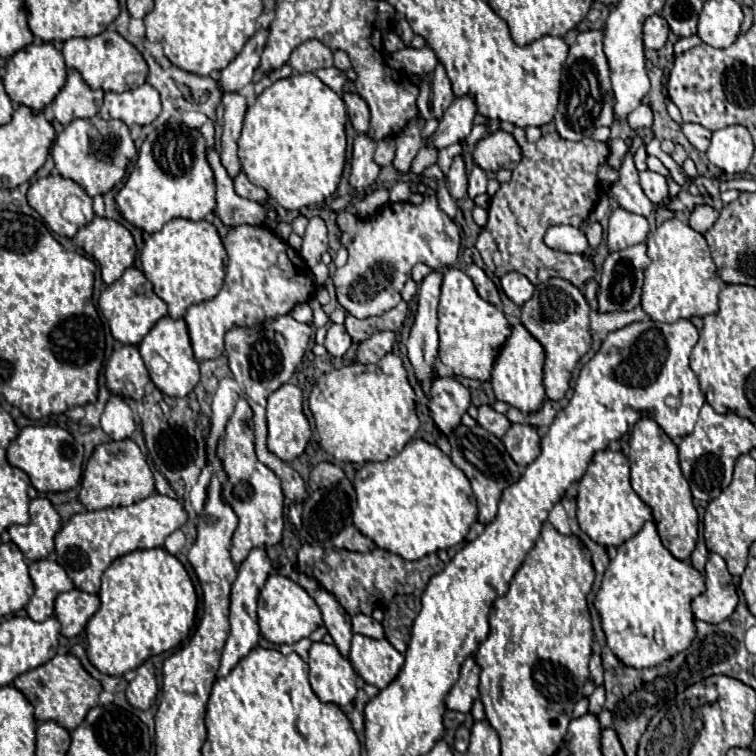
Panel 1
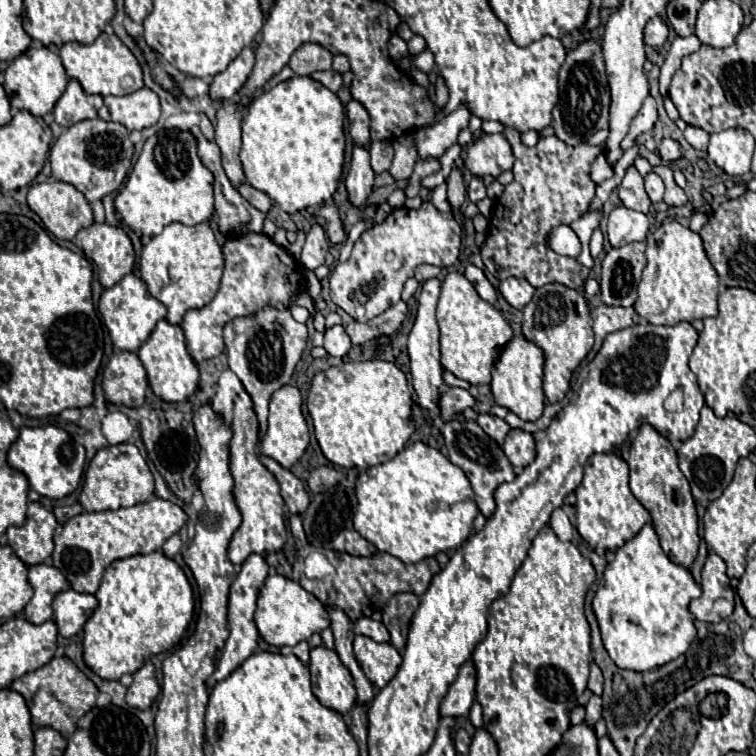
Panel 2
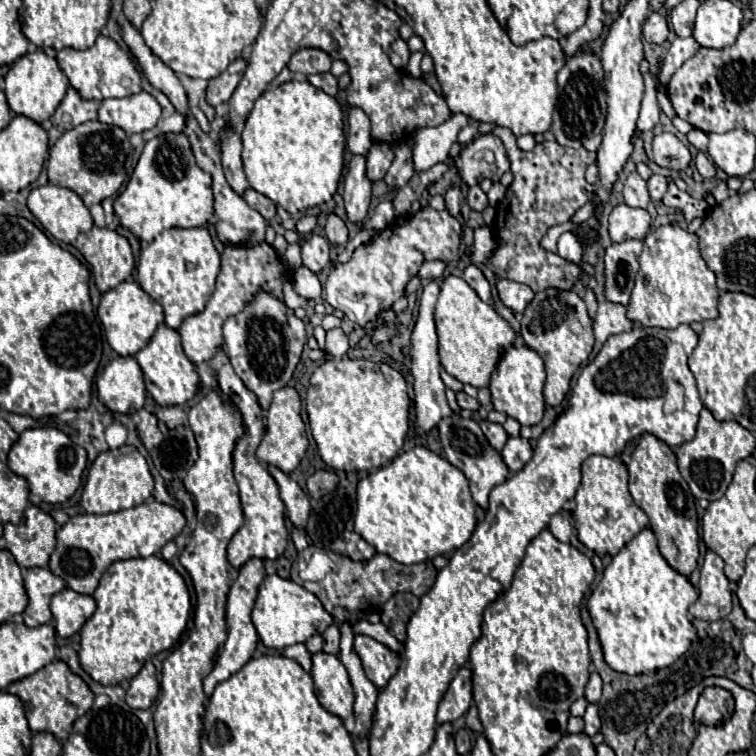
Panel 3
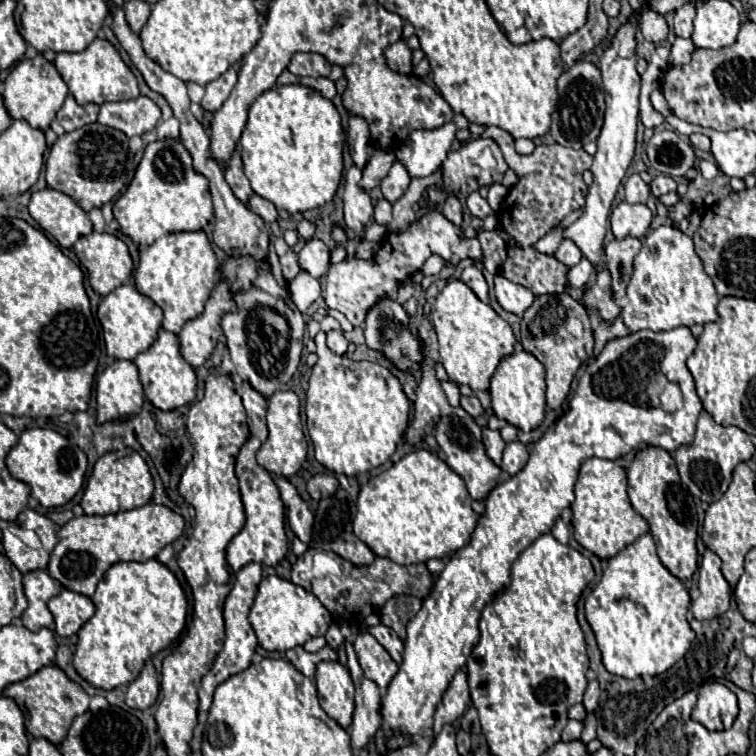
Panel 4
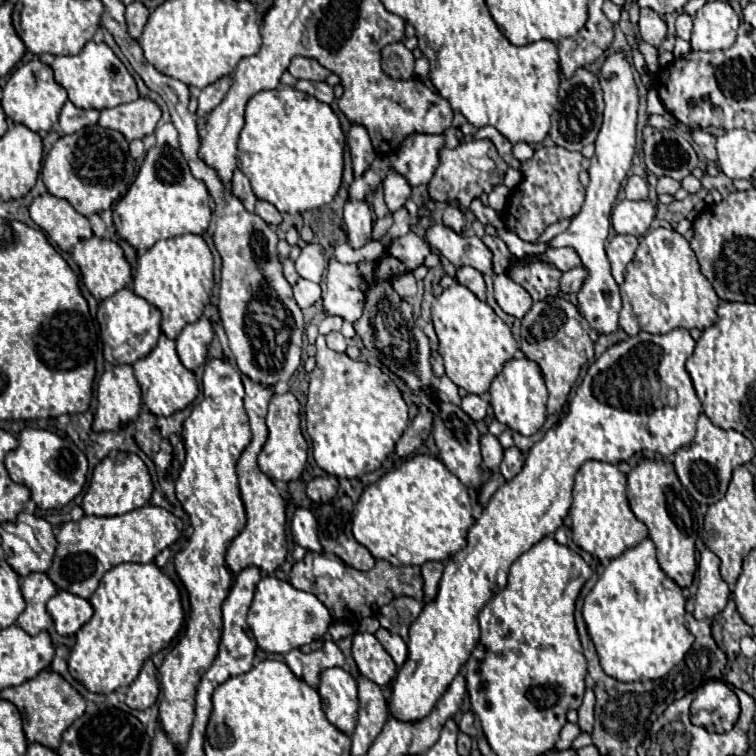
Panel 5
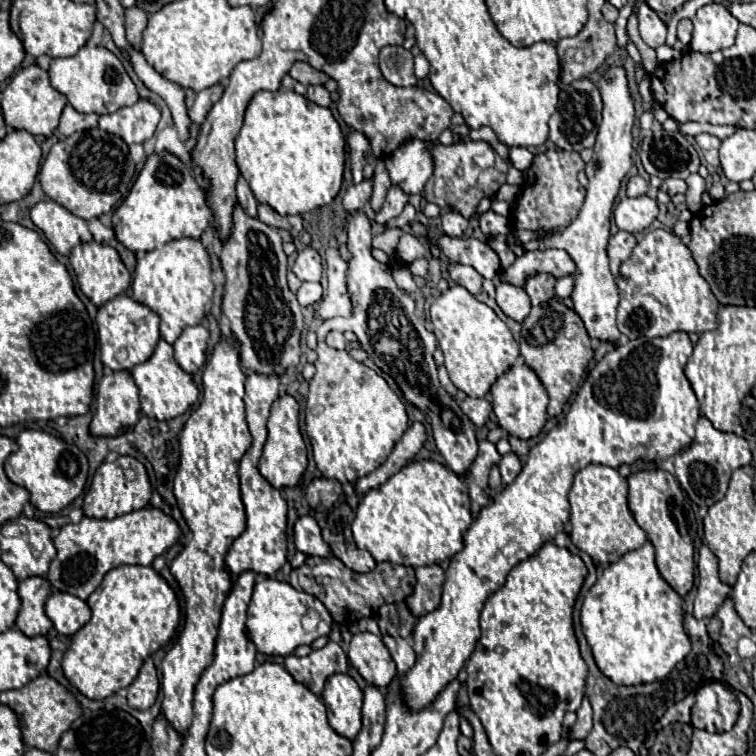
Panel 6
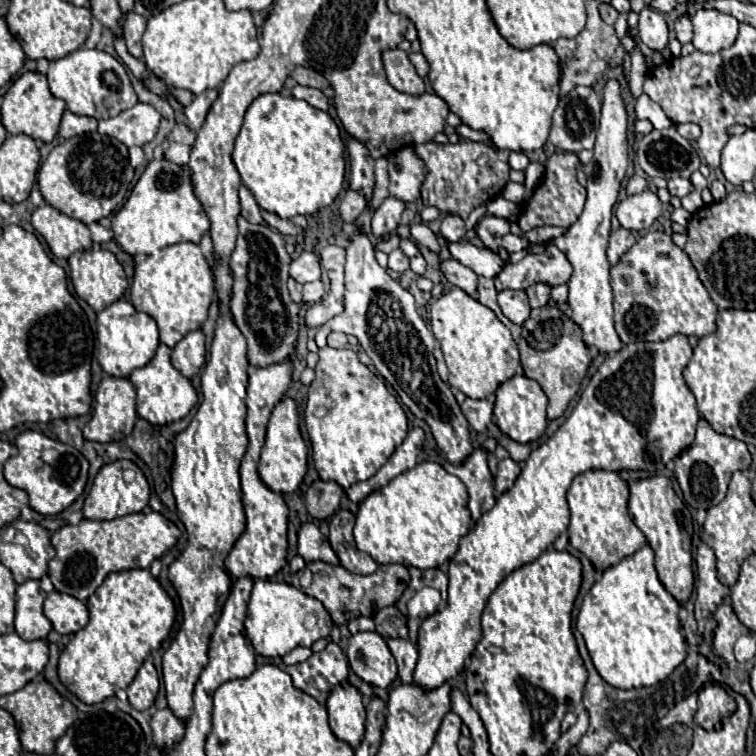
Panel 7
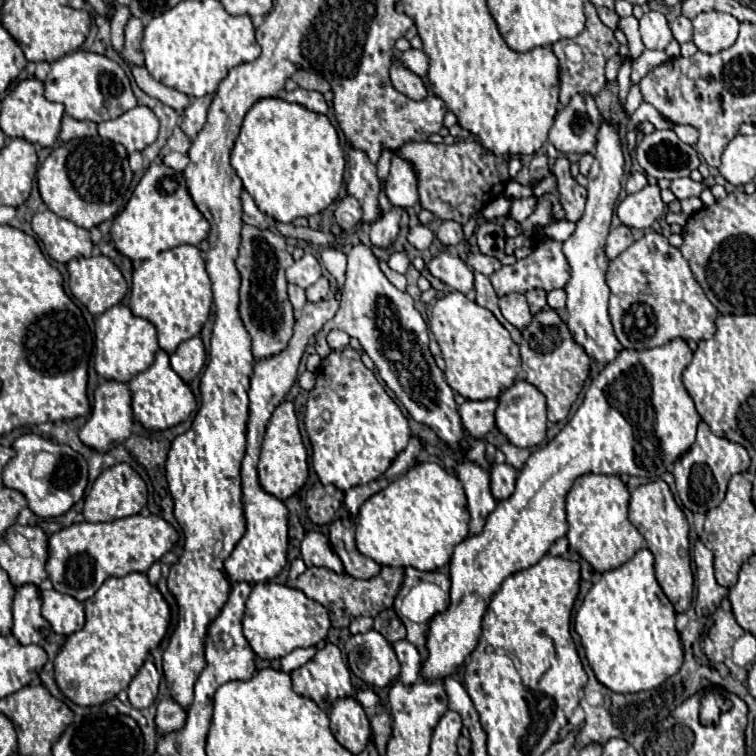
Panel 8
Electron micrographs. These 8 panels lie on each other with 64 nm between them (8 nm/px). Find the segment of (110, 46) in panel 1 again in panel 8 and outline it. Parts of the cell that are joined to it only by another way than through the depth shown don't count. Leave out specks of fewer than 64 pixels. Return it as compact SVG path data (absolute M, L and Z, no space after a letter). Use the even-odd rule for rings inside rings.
M72 52L50 64L52 70L44 80L44 96L52 102L60 102L66 114L78 122L106 122L122 116L136 106L130 80L126 72L106 56L92 52Z

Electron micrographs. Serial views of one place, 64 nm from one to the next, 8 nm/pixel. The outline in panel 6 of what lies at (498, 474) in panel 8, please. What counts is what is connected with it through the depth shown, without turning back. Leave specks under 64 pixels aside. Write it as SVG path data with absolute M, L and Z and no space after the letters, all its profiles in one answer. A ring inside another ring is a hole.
M508 452L506 456L502 456L500 460L500 474L502 474L502 488L512 484L514 478L520 474L522 462L518 460L518 456L514 452Z

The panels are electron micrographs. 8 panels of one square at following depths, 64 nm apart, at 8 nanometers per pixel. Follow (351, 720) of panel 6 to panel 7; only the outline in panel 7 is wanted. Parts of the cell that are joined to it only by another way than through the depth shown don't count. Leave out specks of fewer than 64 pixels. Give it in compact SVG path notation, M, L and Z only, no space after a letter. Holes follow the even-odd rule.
M350 684L336 688L326 702L326 710L334 736L358 748L366 732L366 712L360 692Z

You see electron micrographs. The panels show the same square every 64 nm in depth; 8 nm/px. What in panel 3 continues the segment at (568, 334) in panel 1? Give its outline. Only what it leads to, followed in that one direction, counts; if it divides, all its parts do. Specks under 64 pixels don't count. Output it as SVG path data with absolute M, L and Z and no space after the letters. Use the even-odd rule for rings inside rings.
M548 288L544 292L538 292L524 310L520 334L524 338L524 344L538 352L538 356L546 364L546 404L560 406L566 392L570 390L570 380L574 372L584 360L588 360L594 346L593 321L586 312L584 300L570 290ZM574 322L578 322L578 326L574 326Z

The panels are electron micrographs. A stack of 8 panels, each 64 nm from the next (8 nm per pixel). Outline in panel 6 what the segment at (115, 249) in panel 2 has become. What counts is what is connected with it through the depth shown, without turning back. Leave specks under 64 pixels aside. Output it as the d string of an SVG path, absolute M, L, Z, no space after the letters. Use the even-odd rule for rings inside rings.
M80 244L72 250L70 254L70 264L74 268L74 274L76 274L76 282L78 282L78 288L100 308L104 306L108 300L116 298L118 294L126 292L126 288L130 286L130 274L126 270L126 266L122 264L118 252L108 246L108 244Z

